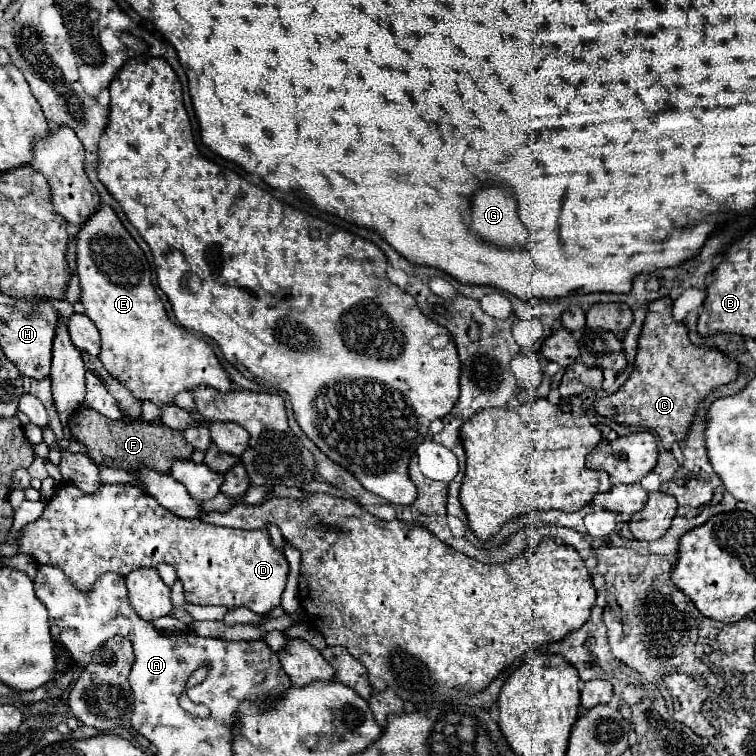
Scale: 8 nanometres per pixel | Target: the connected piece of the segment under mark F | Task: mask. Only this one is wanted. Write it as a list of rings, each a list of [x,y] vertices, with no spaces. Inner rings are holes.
[[[86,407],[74,415],[70,429],[74,437],[88,449],[88,455],[96,465],[106,465],[112,469],[136,471],[140,467],[148,467],[158,473],[170,473],[174,459],[190,459],[194,453],[194,449],[186,445],[182,433],[166,425],[150,425],[144,421],[110,421],[108,417],[102,417]]]

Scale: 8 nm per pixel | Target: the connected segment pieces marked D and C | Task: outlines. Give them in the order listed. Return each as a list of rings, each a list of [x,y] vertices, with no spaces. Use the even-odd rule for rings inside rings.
[[[60,483],[52,499],[46,503],[42,517],[22,529],[20,553],[30,555],[36,563],[60,567],[78,589],[90,589],[94,581],[108,571],[128,575],[140,567],[156,567],[158,563],[168,563],[176,567],[178,579],[186,589],[186,603],[194,605],[224,605],[224,607],[248,607],[258,615],[270,613],[280,605],[282,591],[288,579],[288,561],[280,549],[270,541],[266,529],[238,531],[202,523],[198,519],[182,519],[164,509],[154,497],[146,495],[134,485],[110,485],[104,483],[96,493],[86,495],[78,487]]]
[[[668,297],[650,305],[634,365],[638,367],[634,367],[624,387],[610,397],[598,399],[594,407],[602,417],[610,417],[624,427],[644,425],[654,431],[666,451],[672,451],[674,443],[684,443],[698,405],[706,399],[706,395],[720,385],[736,381],[740,373],[738,363],[724,353],[708,347],[696,347],[688,341],[686,325],[672,319],[672,301],[668,301]]]

